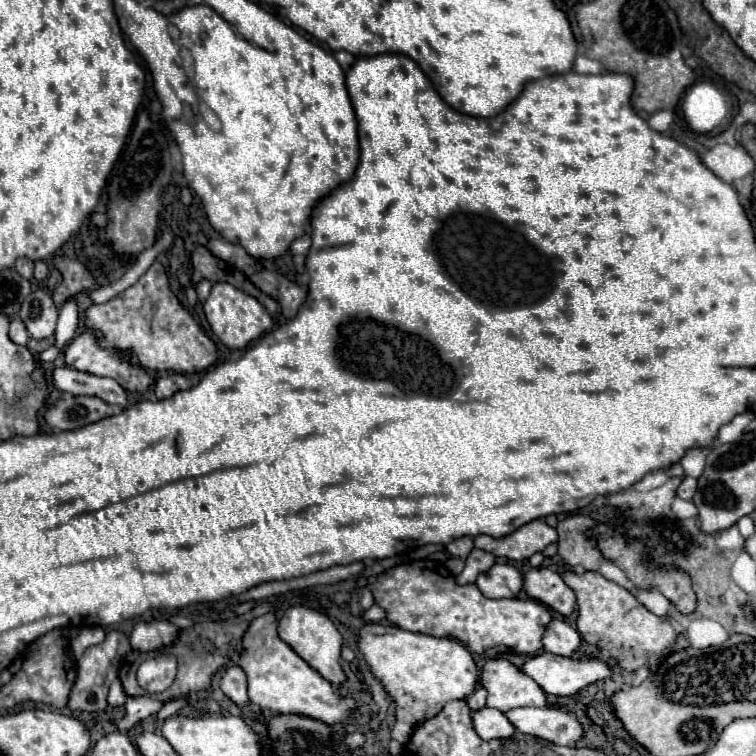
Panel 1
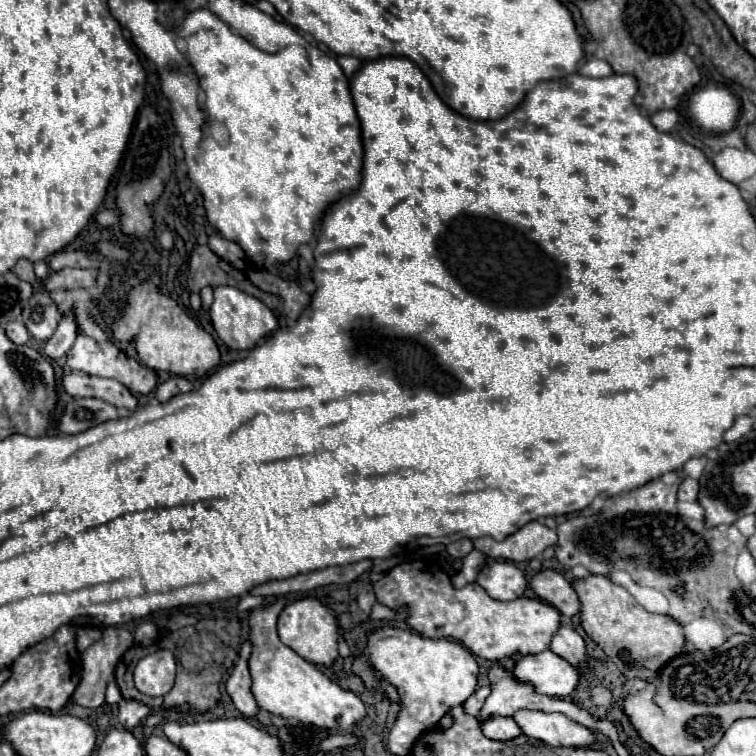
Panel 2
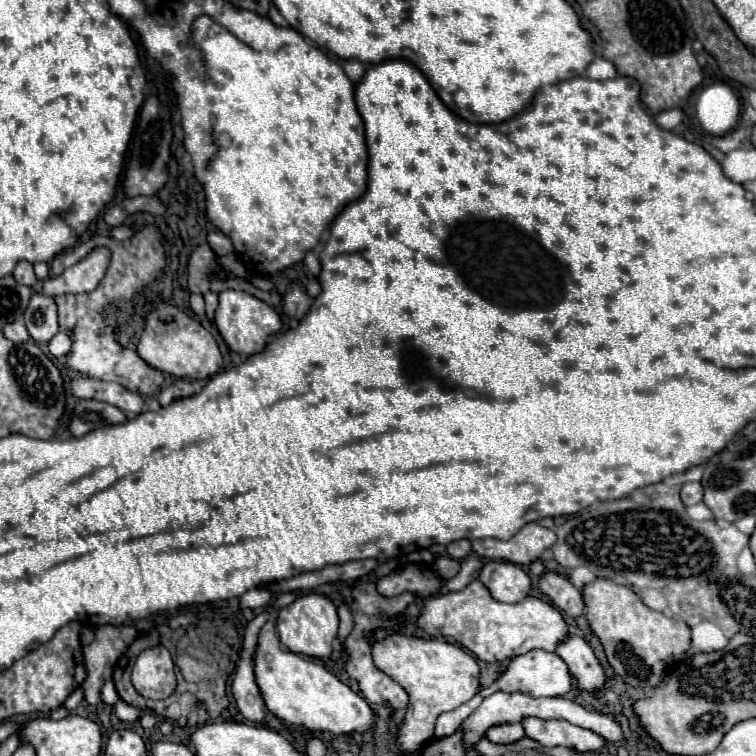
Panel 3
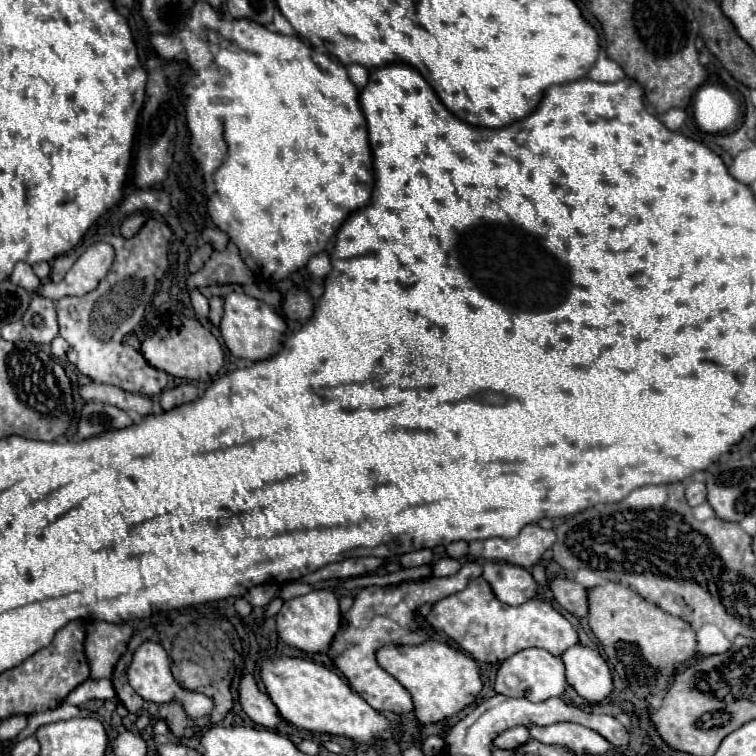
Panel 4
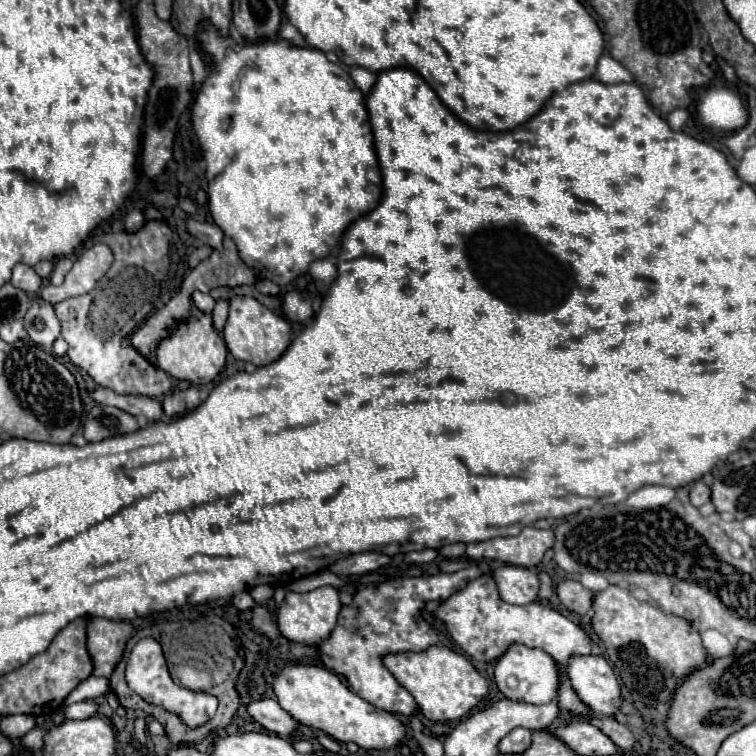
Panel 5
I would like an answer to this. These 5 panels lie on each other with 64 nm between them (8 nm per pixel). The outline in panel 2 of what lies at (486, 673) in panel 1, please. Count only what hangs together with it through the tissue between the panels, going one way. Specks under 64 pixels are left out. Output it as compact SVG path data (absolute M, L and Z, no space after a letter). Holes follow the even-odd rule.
M492 664L490 666L490 670L488 670L488 680L490 680L490 696L486 698L486 704L484 704L484 708L482 708L482 712L480 712L480 718L484 720L484 718L488 718L490 714L502 714L502 716L512 716L516 710L520 710L520 708L530 708L530 710L544 710L544 712L562 712L562 714L566 714L568 718L572 718L574 722L578 722L578 724L582 724L582 726L586 726L586 728L590 728L590 730L600 730L602 734L606 734L612 742L616 742L618 740L618 730L616 730L616 726L612 724L612 722L608 722L608 720L600 720L600 718L594 718L592 714L588 714L586 710L582 710L582 708L578 708L574 702L570 702L570 700L560 700L560 698L550 698L550 696L544 696L544 694L538 694L536 690L534 690L534 686L530 686L530 682L518 682L514 676L512 676L512 672L508 672L504 666L500 666L500 664Z

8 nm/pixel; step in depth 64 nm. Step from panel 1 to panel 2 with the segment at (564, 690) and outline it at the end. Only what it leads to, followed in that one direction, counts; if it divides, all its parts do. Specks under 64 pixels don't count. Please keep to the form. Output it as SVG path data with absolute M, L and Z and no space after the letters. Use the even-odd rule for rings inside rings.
M550 650L520 658L512 674L520 682L532 682L536 692L558 698L568 696L582 678L580 668L572 666L570 662L566 662L564 658Z

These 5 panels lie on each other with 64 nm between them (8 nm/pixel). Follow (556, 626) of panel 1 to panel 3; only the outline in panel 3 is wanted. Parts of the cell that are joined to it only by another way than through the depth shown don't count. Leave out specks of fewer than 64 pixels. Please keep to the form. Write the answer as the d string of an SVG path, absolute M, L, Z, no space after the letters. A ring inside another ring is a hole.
M568 634L562 642L558 642L556 654L568 664L582 690L592 692L604 688L604 668L584 638Z

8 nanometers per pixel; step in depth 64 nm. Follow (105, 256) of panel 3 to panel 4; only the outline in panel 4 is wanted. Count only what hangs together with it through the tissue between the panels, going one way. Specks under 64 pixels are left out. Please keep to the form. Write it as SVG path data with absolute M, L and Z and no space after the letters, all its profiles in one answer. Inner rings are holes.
M96 242L76 260L76 264L62 278L62 282L58 282L58 284L44 282L40 288L40 294L50 300L88 294L108 274L112 260L114 260L114 248L110 244Z

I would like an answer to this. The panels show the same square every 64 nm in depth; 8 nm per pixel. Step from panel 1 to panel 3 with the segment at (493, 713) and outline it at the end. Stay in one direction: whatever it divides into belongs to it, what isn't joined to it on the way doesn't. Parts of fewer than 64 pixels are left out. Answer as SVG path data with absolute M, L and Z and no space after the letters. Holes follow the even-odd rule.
M518 722L498 724L498 726L492 726L490 730L486 730L486 738L496 744L510 744L510 742L524 738L524 728Z

